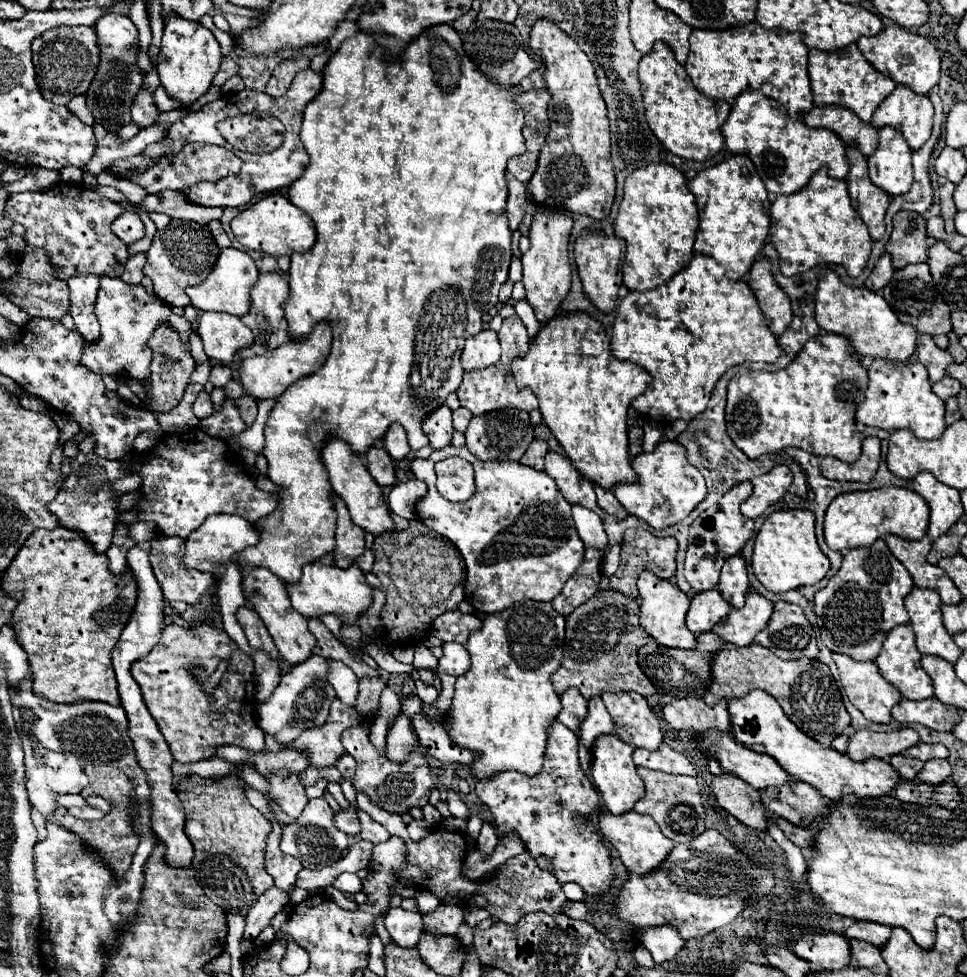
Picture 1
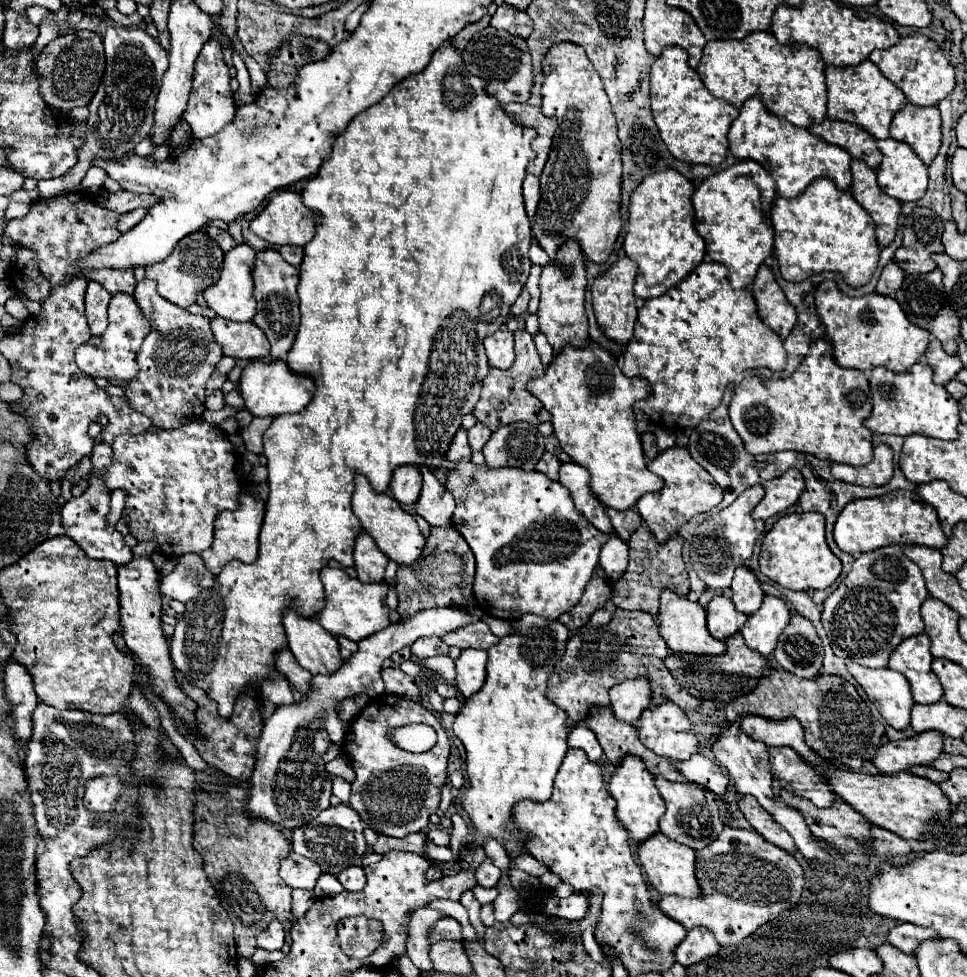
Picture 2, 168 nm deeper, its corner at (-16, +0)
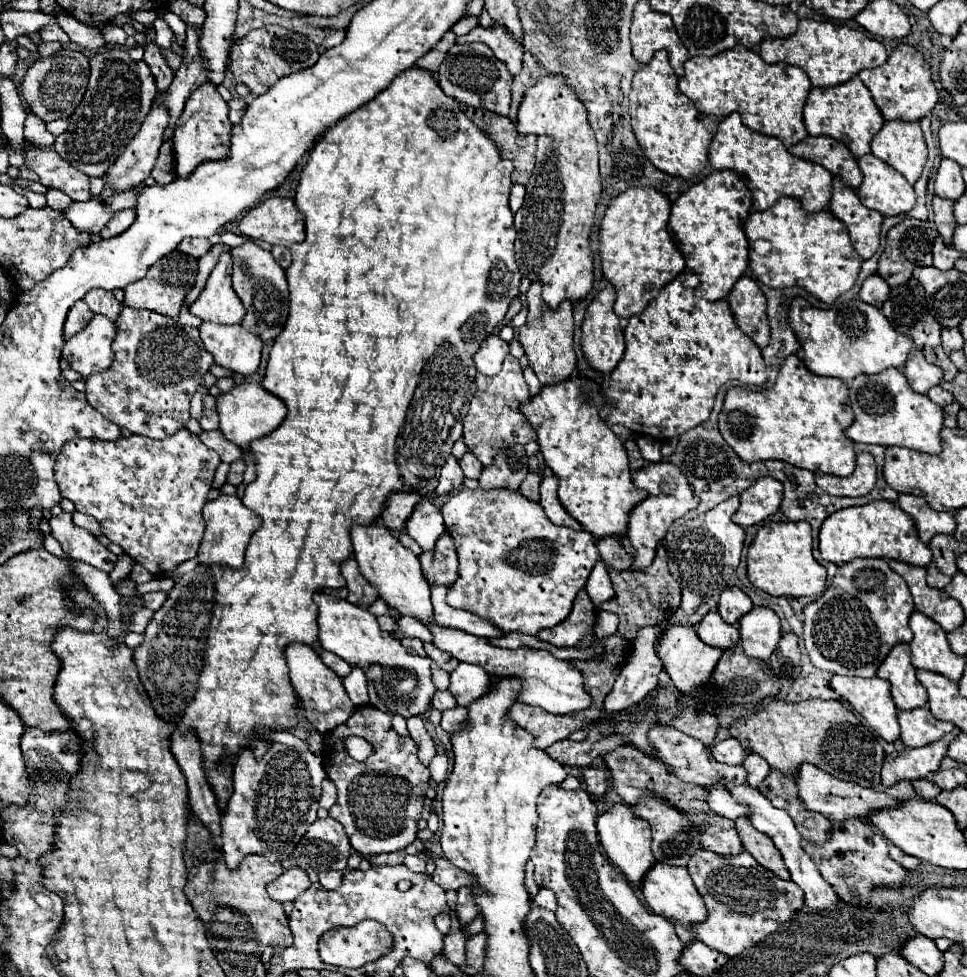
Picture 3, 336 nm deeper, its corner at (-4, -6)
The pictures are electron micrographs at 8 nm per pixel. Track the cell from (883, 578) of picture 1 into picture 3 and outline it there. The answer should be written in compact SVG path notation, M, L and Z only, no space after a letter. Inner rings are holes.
M852 559L838 567L832 585L814 603L804 607L804 645L814 667L848 677L874 677L880 663L896 643L910 643L912 631L908 617L914 611L914 601L902 575L888 567L886 559Z

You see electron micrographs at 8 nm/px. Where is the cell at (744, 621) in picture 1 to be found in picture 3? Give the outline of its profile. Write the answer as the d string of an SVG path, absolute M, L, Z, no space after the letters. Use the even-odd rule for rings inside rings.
M754 607L738 621L740 643L748 657L768 661L782 635L780 619L770 607Z

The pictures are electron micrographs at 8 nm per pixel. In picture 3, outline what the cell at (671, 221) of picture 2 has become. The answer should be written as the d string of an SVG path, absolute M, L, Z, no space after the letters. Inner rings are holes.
M630 187L612 199L600 225L600 255L602 273L616 287L614 311L618 317L632 317L660 293L678 273L684 271L686 261L674 239L668 233L672 201L652 187Z

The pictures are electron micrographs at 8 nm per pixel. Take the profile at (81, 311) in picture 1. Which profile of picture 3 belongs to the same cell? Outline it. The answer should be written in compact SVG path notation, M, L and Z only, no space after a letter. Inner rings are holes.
M84 299L76 301L76 303L72 305L72 309L68 311L68 319L66 319L66 325L64 325L64 337L70 339L70 337L76 335L80 329L84 329L84 327L90 323L92 315L94 315L94 313L88 309L88 305L84 303Z

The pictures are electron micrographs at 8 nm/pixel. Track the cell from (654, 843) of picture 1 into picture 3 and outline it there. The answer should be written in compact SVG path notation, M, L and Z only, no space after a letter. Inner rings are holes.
M656 863L642 879L642 893L644 893L650 909L656 915L666 917L668 921L674 923L676 933L682 939L682 943L688 943L688 939L694 939L694 935L690 931L690 923L704 921L706 919L706 907L704 907L704 901L700 897L700 893L696 891L686 867Z

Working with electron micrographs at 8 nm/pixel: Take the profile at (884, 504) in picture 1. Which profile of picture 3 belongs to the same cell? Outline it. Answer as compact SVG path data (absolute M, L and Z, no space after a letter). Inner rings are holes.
M872 501L862 507L848 507L832 513L820 529L820 555L836 565L848 563L856 557L884 557L898 559L912 565L926 567L932 559L932 551L918 539L914 519L900 511L892 501Z

